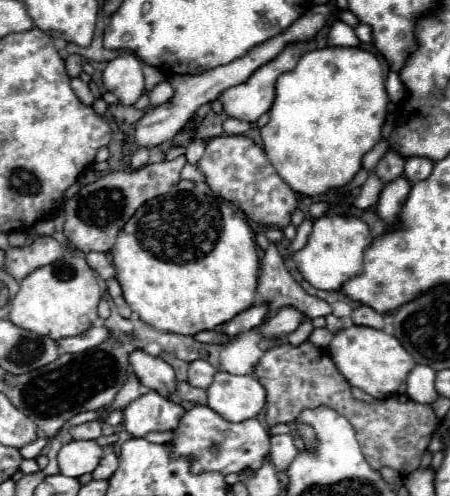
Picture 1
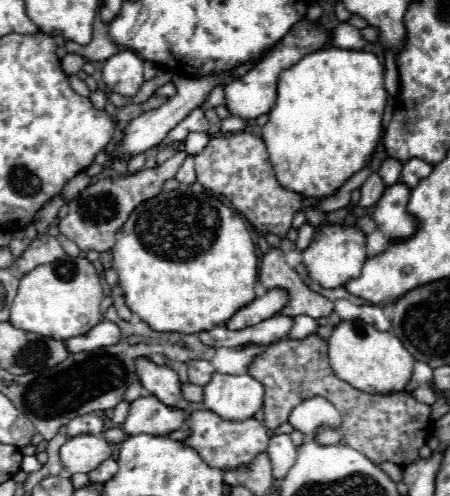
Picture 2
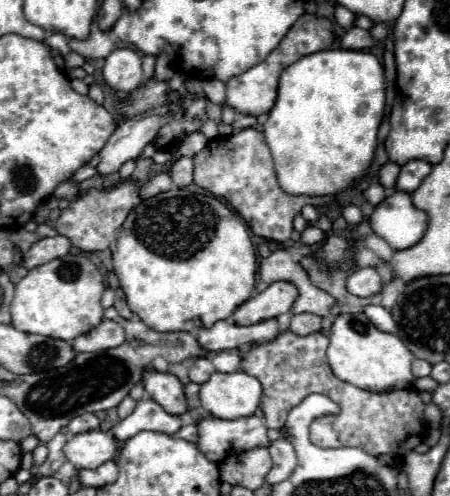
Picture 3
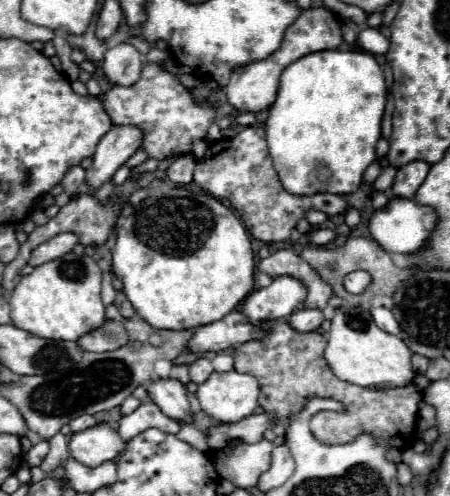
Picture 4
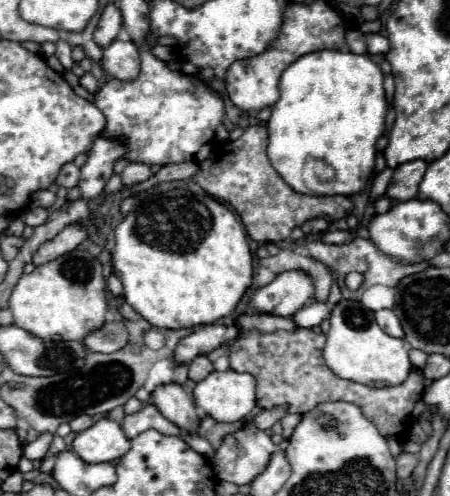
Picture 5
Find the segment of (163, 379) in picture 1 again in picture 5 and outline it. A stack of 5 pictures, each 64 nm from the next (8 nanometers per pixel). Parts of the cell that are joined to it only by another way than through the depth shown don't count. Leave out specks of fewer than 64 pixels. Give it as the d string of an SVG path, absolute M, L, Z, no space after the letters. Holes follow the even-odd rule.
M164 384L152 392L152 404L160 408L172 424L176 424L186 434L198 434L200 416L196 412L194 400L180 384Z

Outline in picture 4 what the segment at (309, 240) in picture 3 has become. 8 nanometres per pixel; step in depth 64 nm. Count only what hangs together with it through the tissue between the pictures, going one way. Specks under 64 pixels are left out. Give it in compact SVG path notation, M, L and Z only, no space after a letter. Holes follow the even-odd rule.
M314 228L310 232L310 242L318 244L318 246L326 246L330 242L336 240L336 232L334 230L328 230L328 228Z

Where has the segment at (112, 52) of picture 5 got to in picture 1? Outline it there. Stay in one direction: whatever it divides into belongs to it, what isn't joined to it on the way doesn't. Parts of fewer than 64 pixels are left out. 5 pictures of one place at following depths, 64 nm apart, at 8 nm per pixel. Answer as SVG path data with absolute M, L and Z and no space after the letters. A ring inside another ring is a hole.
M122 54L106 64L102 80L106 90L118 96L120 104L130 106L140 98L144 90L142 60L134 54Z

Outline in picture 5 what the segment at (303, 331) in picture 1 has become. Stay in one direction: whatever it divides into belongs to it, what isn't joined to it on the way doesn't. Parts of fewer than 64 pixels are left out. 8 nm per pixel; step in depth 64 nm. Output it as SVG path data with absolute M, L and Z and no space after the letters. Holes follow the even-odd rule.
M312 300L308 302L304 308L300 308L300 312L296 312L292 318L294 322L300 326L300 328L314 328L318 326L324 318L328 318L330 312L328 312L328 306L326 302L318 302L318 300Z

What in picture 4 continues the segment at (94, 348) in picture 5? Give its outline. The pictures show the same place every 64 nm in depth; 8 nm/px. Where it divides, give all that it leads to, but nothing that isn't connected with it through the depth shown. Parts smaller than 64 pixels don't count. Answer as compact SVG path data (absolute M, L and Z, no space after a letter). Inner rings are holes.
M106 320L100 328L84 334L78 340L78 346L86 352L110 352L128 342L128 334L122 322Z

